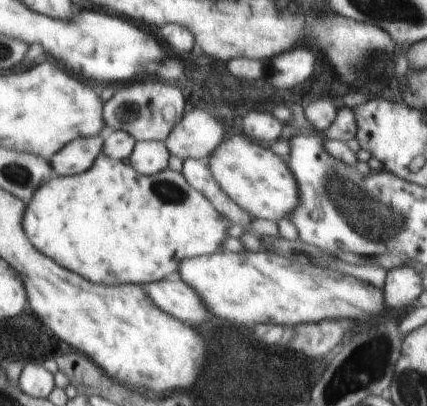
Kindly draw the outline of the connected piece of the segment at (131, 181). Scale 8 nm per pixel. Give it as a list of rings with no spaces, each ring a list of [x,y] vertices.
[[[98,153],[92,167],[70,177],[52,177],[33,192],[24,209],[22,227],[28,241],[39,253],[87,281],[102,284],[156,282],[178,275],[179,262],[195,256],[220,252],[224,229],[230,226],[223,215],[184,179],[181,173],[165,168],[152,176],[138,174],[128,161]]]

